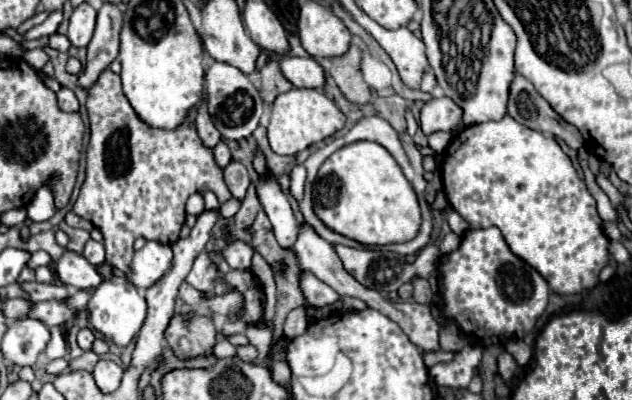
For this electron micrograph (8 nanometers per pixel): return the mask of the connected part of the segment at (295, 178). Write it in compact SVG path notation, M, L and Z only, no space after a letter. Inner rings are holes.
M296 165L290 173L290 193L298 201L304 197L304 181L306 181L306 169L304 169L304 165Z

